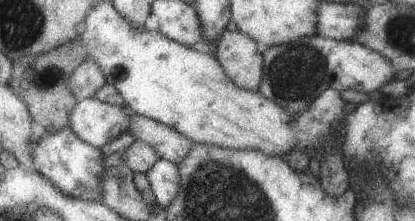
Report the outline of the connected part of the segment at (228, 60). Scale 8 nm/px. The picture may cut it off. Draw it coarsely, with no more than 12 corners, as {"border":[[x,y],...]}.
{"border":[[225,30],[212,51],[234,85],[257,92],[263,60],[251,38]]}

